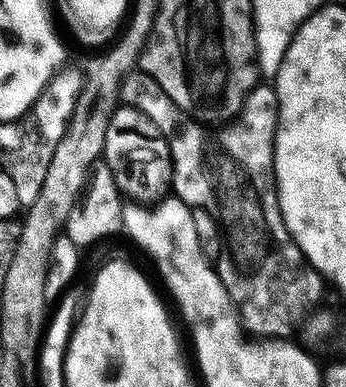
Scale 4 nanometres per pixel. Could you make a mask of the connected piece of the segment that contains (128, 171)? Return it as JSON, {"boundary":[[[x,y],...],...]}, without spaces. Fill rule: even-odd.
{"boundary":[[[120,106],[113,118],[109,118],[109,130],[105,130],[105,146],[102,159],[113,170],[113,178],[119,191],[128,201],[150,205],[172,191],[171,145],[164,132],[155,125],[153,118],[145,118],[141,110]]]}

